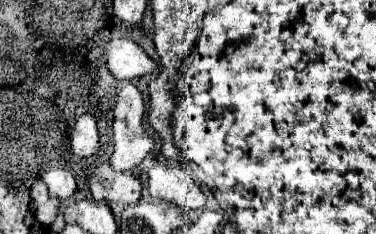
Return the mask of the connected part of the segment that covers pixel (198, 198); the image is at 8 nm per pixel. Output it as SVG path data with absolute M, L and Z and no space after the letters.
M166 164L148 170L148 190L152 198L178 204L180 208L200 210L204 208L204 194L192 180L190 172L182 166Z

